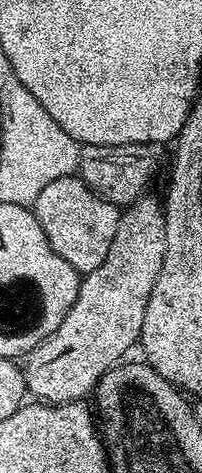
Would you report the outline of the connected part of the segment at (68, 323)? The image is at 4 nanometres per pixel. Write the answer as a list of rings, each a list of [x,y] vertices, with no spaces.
[[[143,195],[121,209],[107,259],[82,276],[79,295],[71,303],[71,311],[63,315],[63,323],[24,358],[25,387],[30,398],[51,405],[88,398],[102,375],[120,365],[128,354],[125,352],[140,342],[147,299],[159,277],[159,267],[163,267],[163,251],[167,251],[165,206],[149,196]]]

